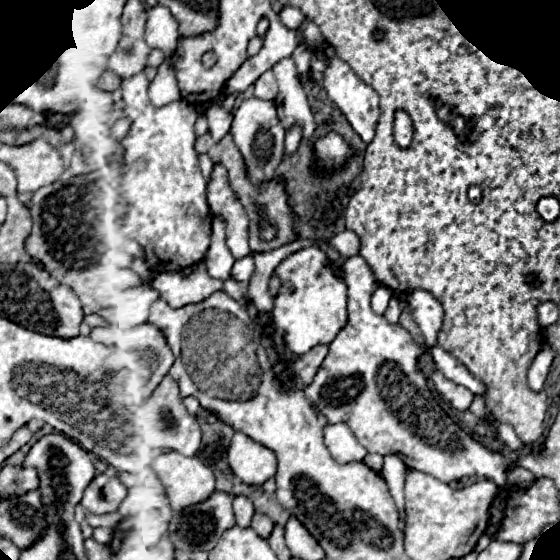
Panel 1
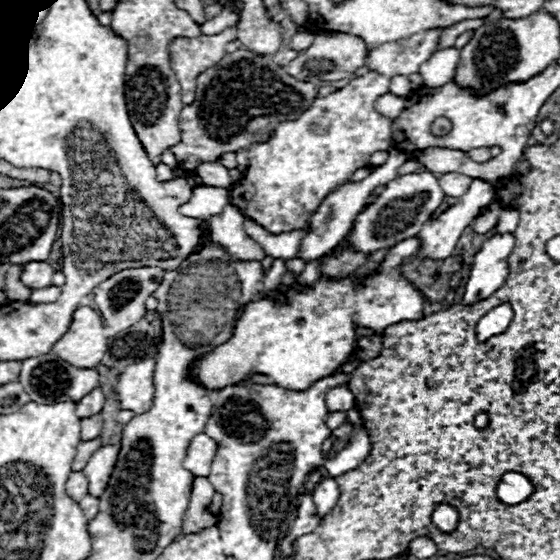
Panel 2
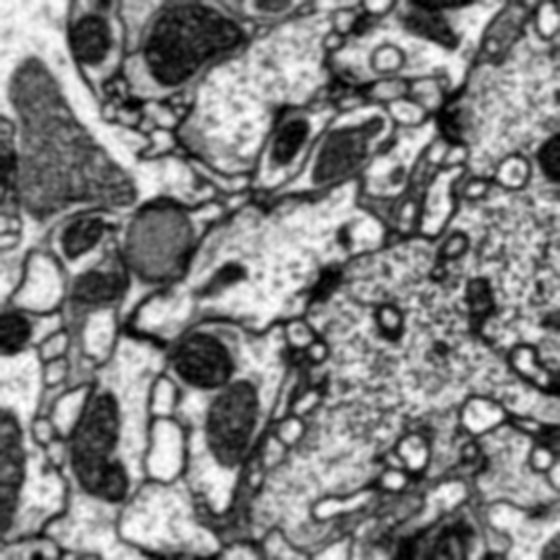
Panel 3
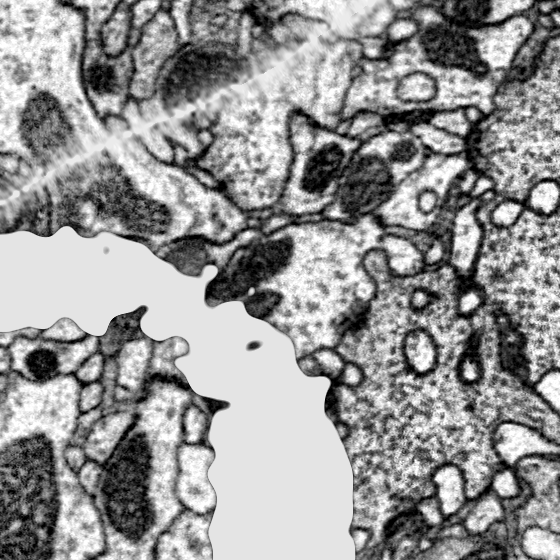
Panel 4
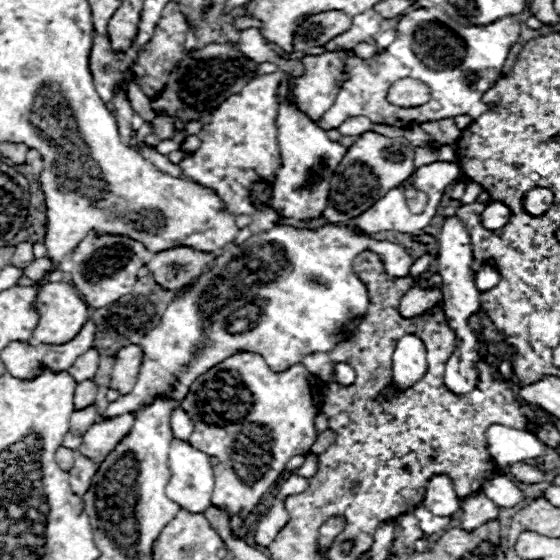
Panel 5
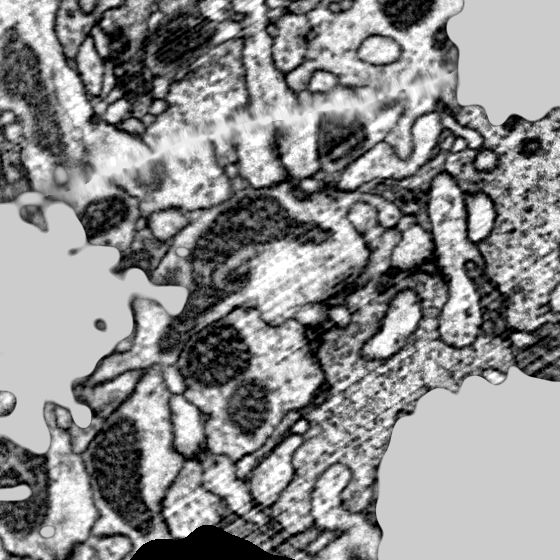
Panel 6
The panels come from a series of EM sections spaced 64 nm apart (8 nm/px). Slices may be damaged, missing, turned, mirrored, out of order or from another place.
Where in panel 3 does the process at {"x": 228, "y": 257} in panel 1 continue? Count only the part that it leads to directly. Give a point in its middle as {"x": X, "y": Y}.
{"x": 239, "y": 183}

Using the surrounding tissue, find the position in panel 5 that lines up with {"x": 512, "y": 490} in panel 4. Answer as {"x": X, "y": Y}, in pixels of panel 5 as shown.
{"x": 504, "y": 495}

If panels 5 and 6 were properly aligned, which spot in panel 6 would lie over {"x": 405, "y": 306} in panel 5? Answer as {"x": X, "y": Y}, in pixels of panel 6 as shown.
{"x": 399, "y": 257}

